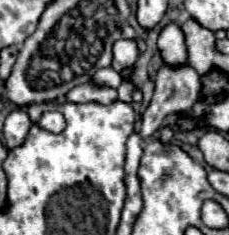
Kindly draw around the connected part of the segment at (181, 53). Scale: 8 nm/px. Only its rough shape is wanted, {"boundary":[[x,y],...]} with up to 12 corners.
{"boundary":[[177,23],[161,31],[157,45],[165,63],[187,63],[187,45]]}

